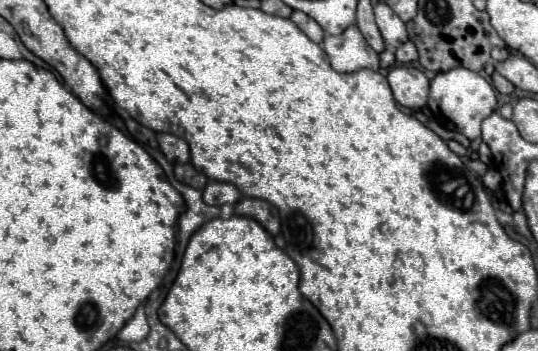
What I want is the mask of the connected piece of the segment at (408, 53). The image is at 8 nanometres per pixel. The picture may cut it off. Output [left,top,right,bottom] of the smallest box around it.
[395,41,417,63]

